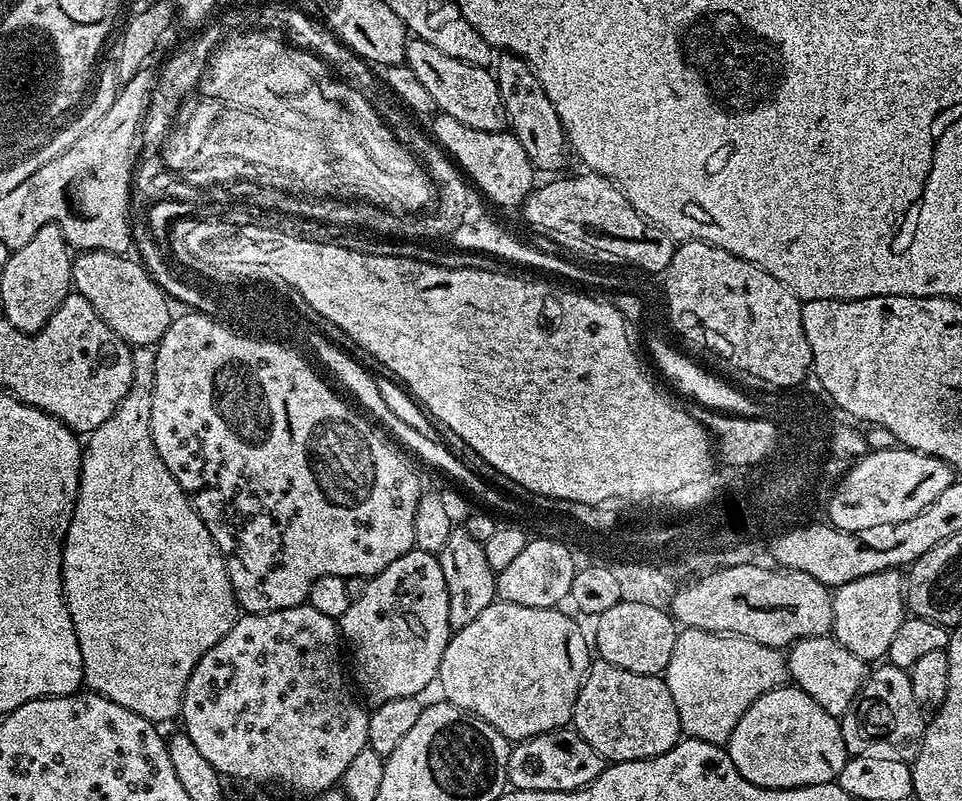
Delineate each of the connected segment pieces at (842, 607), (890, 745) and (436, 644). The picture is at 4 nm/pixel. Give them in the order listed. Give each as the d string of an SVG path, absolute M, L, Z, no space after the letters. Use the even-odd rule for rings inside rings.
M896 570L866 574L854 582L846 582L835 589L832 597L834 622L832 632L842 647L867 662L880 662L890 650L890 641L898 626L906 619L904 581Z
M884 662L869 671L863 687L843 716L839 717L839 722L849 757L911 762L920 753L924 741L926 716L914 698L914 690L910 690L907 671Z
M413 550L402 558L390 562L386 570L369 579L362 598L352 601L344 616L339 617L338 627L343 640L352 651L352 660L356 663L354 680L364 687L364 692L372 702L383 702L407 696L419 697L420 691L428 683L437 679L440 659L450 639L448 615L453 615L448 605L446 578L442 578L442 566L433 553Z

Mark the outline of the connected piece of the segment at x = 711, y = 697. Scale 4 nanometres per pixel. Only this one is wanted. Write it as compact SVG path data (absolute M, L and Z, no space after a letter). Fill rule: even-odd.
M697 628L677 631L674 654L670 654L666 669L683 735L721 746L727 745L734 726L738 726L748 707L771 688L781 687L787 676L788 665L781 649Z

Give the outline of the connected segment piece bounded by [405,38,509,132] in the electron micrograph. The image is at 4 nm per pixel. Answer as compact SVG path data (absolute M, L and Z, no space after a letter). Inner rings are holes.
M409 39L405 59L410 70L414 70L414 78L426 86L433 105L443 115L454 118L474 130L487 132L503 132L509 127L506 106L502 94L499 93L499 82L488 68L479 68L477 64L467 64L458 58L450 58L450 54L442 54L442 50L430 46L425 40Z

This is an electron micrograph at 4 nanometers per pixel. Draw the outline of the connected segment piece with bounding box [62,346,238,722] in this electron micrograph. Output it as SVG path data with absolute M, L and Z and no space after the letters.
M136 346L132 348L132 382L130 391L126 394L126 398L118 406L118 410L114 410L114 414L110 418L106 418L106 422L102 422L102 426L98 426L87 437L86 443L82 448L80 458L80 489L76 495L76 505L74 506L74 514L70 518L70 526L68 531L64 533L64 557L62 558L62 578L64 579L64 601L70 610L70 618L74 622L74 630L78 634L78 646L82 650L82 666L84 667L84 684L91 691L100 693L101 696L110 698L114 702L118 702L118 706L126 706L126 710L134 710L134 714L138 714L142 718L153 722L161 722L160 720L177 719L180 716L180 703L184 701L184 691L186 690L186 682L190 678L190 674L194 670L194 666L198 666L198 658L202 658L202 654L206 654L206 650L210 650L210 646L218 643L223 636L230 630L230 626L234 626L238 615L238 605L236 603L236 595L230 586L230 578L228 571L224 565L224 555L220 552L220 547L214 542L214 538L210 534L210 530L206 530L206 526L202 522L202 518L196 513L196 507L192 505L189 493L182 490L182 486L174 478L174 474L170 474L170 470L166 470L166 462L162 462L162 458L158 454L158 450L154 446L154 438L152 437L152 407L154 406L154 378L156 377L156 348L152 346Z

